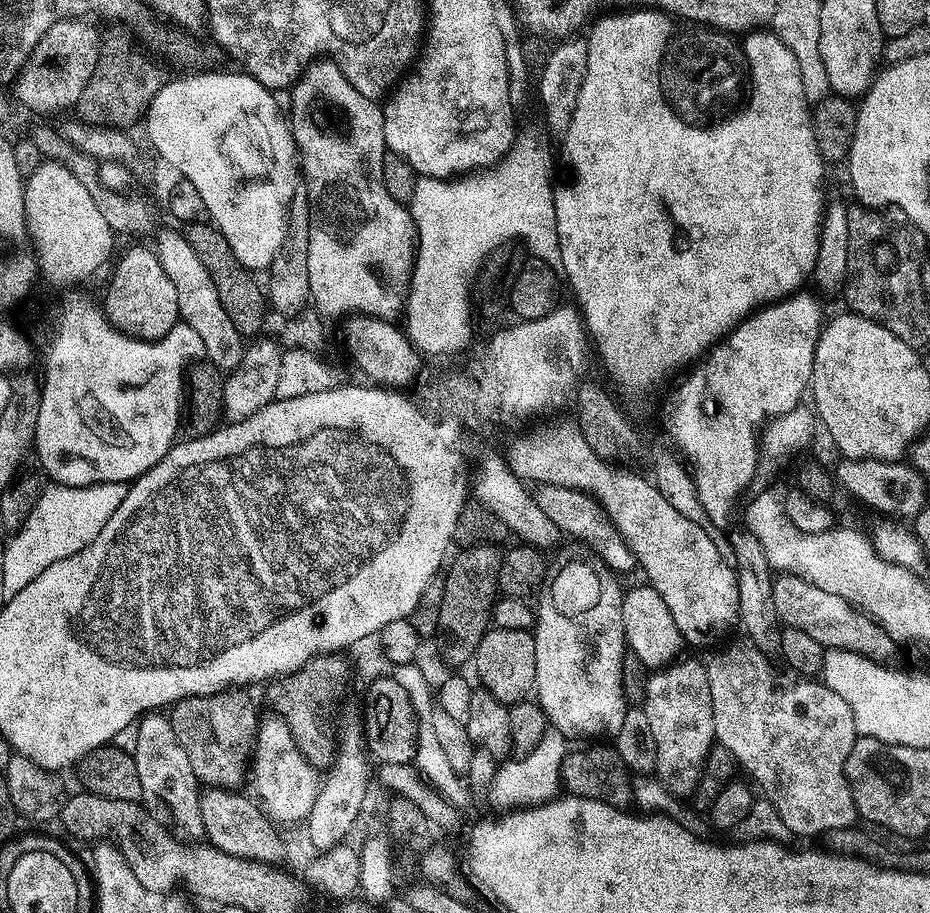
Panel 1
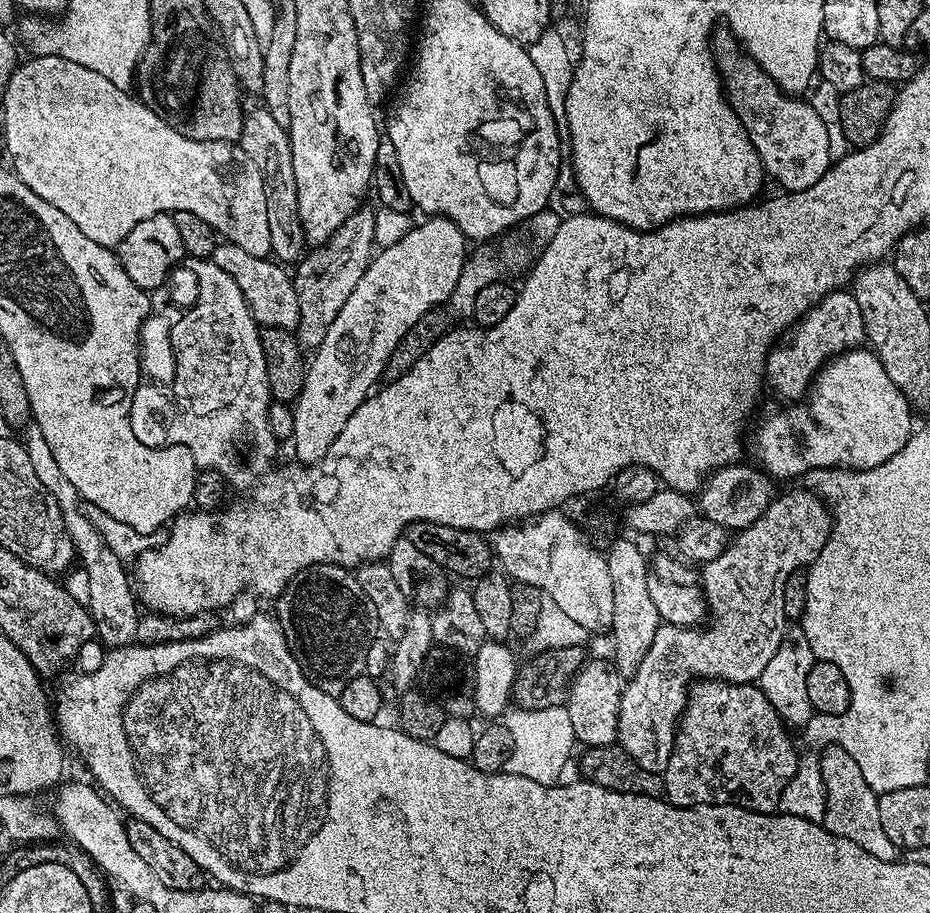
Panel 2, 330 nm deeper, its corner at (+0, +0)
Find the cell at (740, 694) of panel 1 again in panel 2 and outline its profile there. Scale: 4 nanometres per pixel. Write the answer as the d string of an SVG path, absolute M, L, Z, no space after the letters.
M828 746L818 760L818 779L824 783L824 818L823 825L830 834L838 834L838 838L850 838L866 854L874 854L874 858L882 858L882 862L896 860L898 849L890 842L886 830L882 827L882 818L878 814L879 795L870 790L866 778L862 778L862 770L858 770L858 762L846 754L844 748Z

